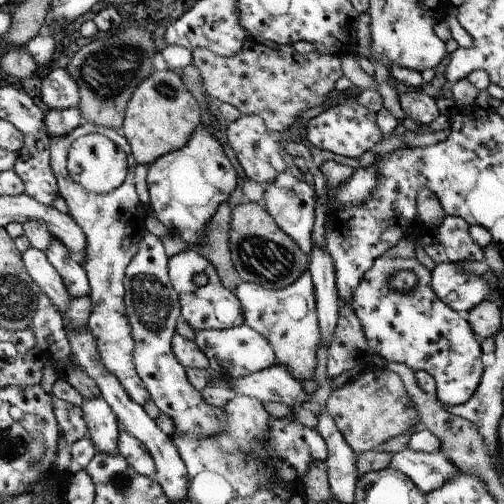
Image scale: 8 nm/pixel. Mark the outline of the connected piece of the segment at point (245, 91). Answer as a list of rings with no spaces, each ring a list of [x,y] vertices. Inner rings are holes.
[[[249,36],[242,50],[230,58],[206,48],[193,48],[192,56],[203,89],[216,102],[231,104],[242,115],[261,116],[268,130],[274,132],[287,130],[300,114],[322,105],[343,77],[341,57],[336,54],[301,54],[292,45],[279,45],[260,36]]]

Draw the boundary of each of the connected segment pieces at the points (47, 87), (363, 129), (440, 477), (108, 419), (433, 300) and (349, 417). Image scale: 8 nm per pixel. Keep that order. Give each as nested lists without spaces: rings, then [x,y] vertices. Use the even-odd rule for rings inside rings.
[[[58,68],[42,79],[41,100],[49,110],[66,110],[76,108],[80,103],[78,84],[68,70]]]
[[[355,102],[334,105],[307,122],[309,144],[336,155],[360,158],[364,152],[381,142],[383,132],[378,128],[377,113]]]
[[[410,448],[393,453],[389,466],[406,474],[426,494],[442,488],[461,471],[440,451],[426,453]]]
[[[104,397],[86,399],[81,406],[86,421],[87,434],[98,453],[118,454],[119,422]]]
[[[383,253],[360,279],[351,307],[374,354],[387,362],[406,364],[410,370],[427,372],[436,382],[438,401],[444,406],[463,405],[480,384],[483,352],[465,315],[446,306],[434,294],[430,278],[431,271],[416,258],[394,258]],[[398,270],[412,270],[418,276],[418,286],[404,294],[392,290],[388,278]]]
[[[367,366],[358,379],[332,390],[326,410],[356,455],[374,450],[388,439],[400,436],[414,424],[420,423],[418,410],[404,388],[402,377],[386,367]]]

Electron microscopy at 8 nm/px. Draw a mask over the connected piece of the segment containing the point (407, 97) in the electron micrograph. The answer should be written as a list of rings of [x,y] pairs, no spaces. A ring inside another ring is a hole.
[[[416,89],[415,91],[399,94],[398,98],[406,116],[416,120],[420,125],[433,125],[434,120],[440,115],[436,101],[426,95],[424,91]]]

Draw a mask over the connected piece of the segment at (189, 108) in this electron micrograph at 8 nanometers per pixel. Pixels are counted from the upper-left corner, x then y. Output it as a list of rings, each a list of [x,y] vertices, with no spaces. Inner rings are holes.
[[[155,69],[132,93],[120,131],[130,144],[137,164],[150,165],[162,155],[186,146],[192,132],[201,124],[200,104],[190,94],[181,73]]]

